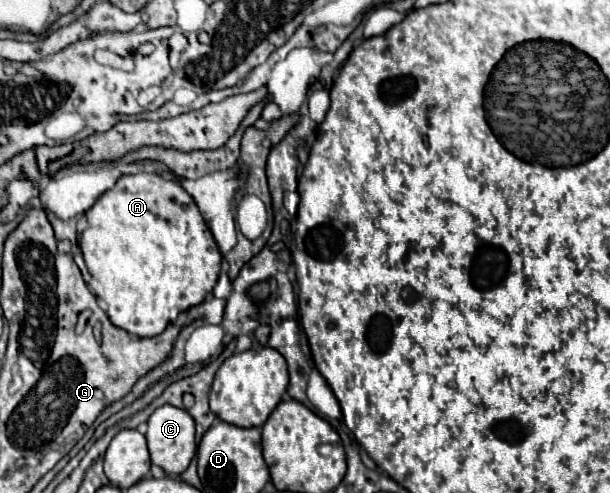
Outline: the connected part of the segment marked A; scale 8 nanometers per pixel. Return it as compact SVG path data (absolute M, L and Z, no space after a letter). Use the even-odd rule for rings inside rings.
M156 172L122 176L116 186L102 194L86 212L86 222L86 230L80 234L80 250L88 272L98 282L94 294L106 302L112 324L134 336L150 338L160 334L182 310L200 304L218 280L222 252L196 202L178 180L166 180Z

